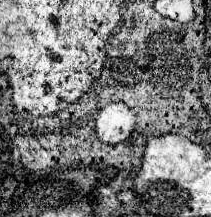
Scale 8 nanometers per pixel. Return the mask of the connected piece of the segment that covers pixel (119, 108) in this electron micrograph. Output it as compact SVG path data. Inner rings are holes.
M122 101L104 105L96 115L98 139L110 145L126 141L134 131L134 113Z

